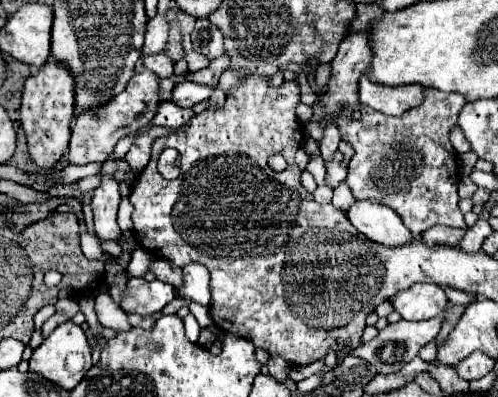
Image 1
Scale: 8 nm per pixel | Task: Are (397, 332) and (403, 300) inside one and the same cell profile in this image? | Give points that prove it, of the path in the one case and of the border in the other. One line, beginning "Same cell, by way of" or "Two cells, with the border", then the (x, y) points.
Two cells, with the border (402, 320), (422, 321), (433, 318), (434, 316), (440, 315), (443, 311), (445, 311), (450, 302)

